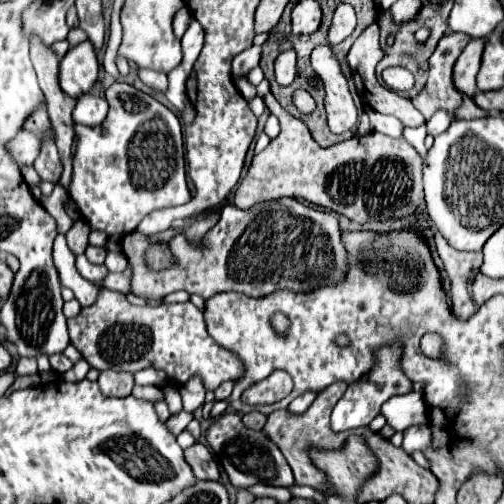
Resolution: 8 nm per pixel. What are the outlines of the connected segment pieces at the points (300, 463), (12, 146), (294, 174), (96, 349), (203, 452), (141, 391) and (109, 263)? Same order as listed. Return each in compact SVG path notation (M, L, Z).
M335 382L333 386L325 388L325 392L317 394L317 398L315 398L315 402L311 404L311 408L309 408L305 414L301 414L301 416L289 416L287 410L277 410L277 412L273 412L273 414L267 416L267 422L265 422L265 426L263 426L263 432L265 432L265 434L279 446L279 450L285 454L285 458L287 458L293 474L295 474L295 484L299 484L299 486L311 486L311 488L317 488L317 490L333 492L333 486L329 484L325 472L321 472L321 470L313 464L313 460L311 460L311 456L309 456L309 450L311 450L311 448L317 448L317 450L339 450L339 448L343 448L343 444L347 442L347 438L353 436L353 434L349 434L349 432L341 432L341 434L335 432L335 434L333 434L333 430L329 428L329 412L333 410L339 398L343 396L345 388L347 388L345 382Z
M21 132L7 144L7 152L13 156L17 166L33 166L41 148L41 140L33 132Z
M273 94L265 96L265 104L279 118L281 134L253 158L245 180L235 192L237 208L247 210L259 202L289 196L343 214L357 224L385 218L403 218L403 226L417 224L417 214L425 208L421 184L423 160L411 144L381 132L371 132L321 148L311 138L309 128L285 112Z
M101 290L95 304L81 308L81 312L75 318L67 320L67 328L69 328L69 336L73 340L73 346L83 352L85 360L91 364L91 368L97 370L109 370L109 368L117 368L117 370L125 370L125 372L137 372L143 368L159 368L165 370L169 378L177 380L179 384L185 384L193 374L199 374L207 386L207 390L215 390L221 382L237 382L239 378L245 376L245 366L239 360L239 356L235 356L233 352L229 352L227 348L219 346L215 340L211 340L211 336L207 334L205 328L205 320L203 320L203 312L193 306L191 302L183 302L183 304L161 304L159 308L149 308L149 306L133 306L127 296L123 296L121 292L115 290Z
M195 442L195 446L187 448L185 460L189 460L189 464L199 480L219 480L221 478L219 462L205 444Z
M135 386L133 388L133 396L149 400L149 402L159 402L159 400L165 398L161 386Z
M107 253L105 266L107 266L107 270L111 270L111 272L123 272L128 266L128 261L122 253Z

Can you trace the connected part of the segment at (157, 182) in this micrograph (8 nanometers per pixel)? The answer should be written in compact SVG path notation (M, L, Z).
M113 82L107 90L109 114L99 126L75 124L75 154L69 196L77 204L81 218L87 224L139 224L153 210L187 204L191 192L185 176L185 152L179 118L157 102L153 96L123 84Z

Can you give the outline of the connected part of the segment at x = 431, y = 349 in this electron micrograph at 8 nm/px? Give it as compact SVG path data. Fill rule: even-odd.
M427 333L421 339L420 348L429 358L439 358L443 344L445 344L445 342L443 342L441 336L436 333Z

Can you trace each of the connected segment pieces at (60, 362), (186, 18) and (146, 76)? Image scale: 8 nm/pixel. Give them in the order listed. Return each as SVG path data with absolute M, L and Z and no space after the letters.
M53 354L49 360L51 360L53 370L55 370L55 372L59 372L59 374L67 372L67 370L73 366L73 362L71 362L71 360L69 360L65 354Z
M183 6L177 14L175 14L175 18L173 18L173 32L175 32L175 36L183 36L185 34L185 30L189 28L189 24L191 24L191 18L193 18L193 14L191 14L191 10L187 8L187 6Z
M137 68L137 74L139 78L153 90L159 90L159 92L165 92L167 90L167 74L161 74L161 72L153 72L149 68Z

